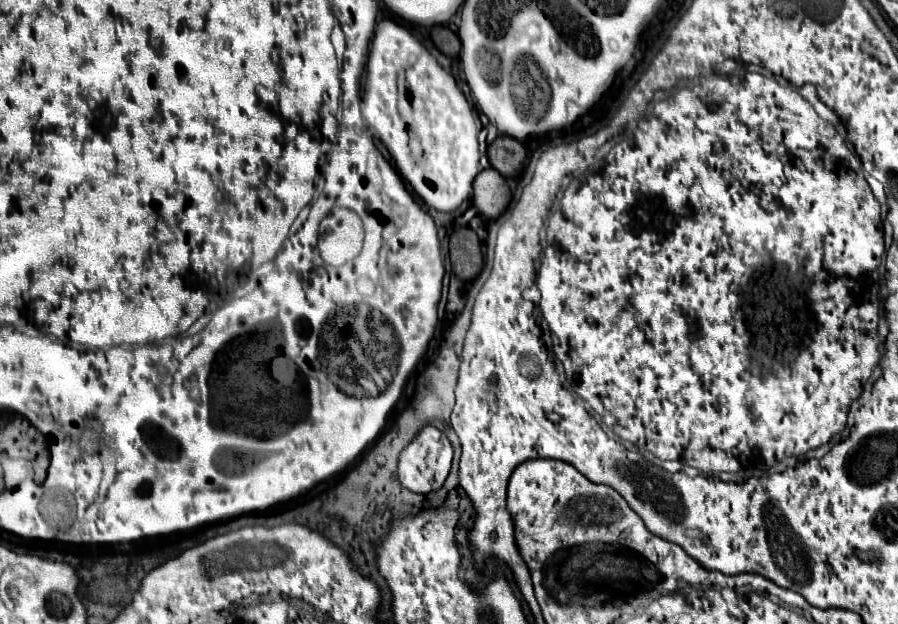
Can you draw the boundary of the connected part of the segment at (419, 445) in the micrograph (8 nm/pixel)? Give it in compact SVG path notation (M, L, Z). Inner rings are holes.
M425 426L399 456L399 482L417 494L429 494L433 490L439 490L449 474L451 460L453 460L453 448L447 436L435 426Z

